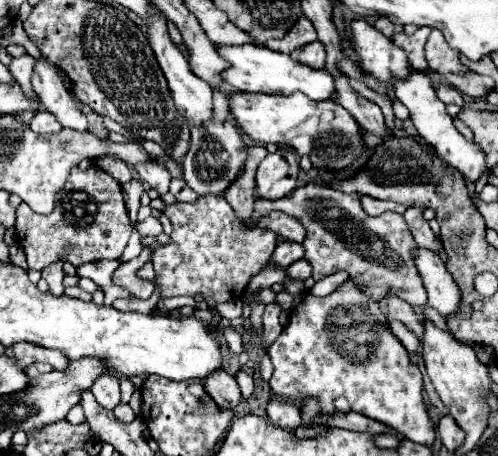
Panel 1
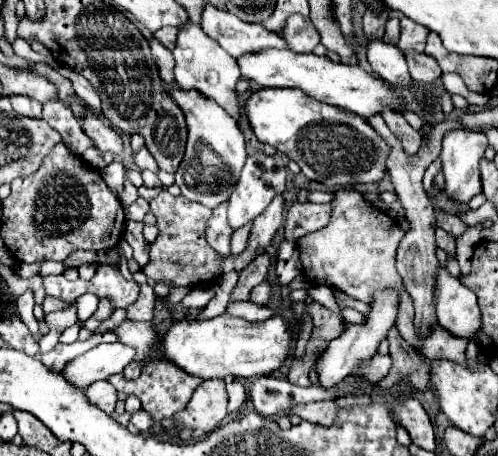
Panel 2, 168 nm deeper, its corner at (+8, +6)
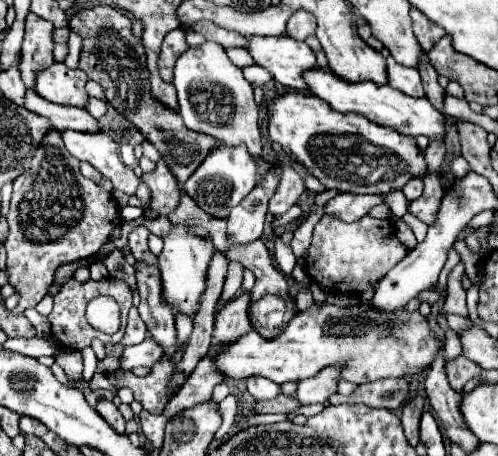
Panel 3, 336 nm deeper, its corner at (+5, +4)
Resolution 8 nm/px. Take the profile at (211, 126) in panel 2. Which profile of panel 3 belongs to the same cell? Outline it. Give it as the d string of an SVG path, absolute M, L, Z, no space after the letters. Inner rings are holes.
M221 143L215 151L207 155L201 167L187 179L185 189L205 213L209 213L211 217L227 219L229 211L253 191L255 183L257 183L257 163L247 153L247 149L243 145L227 147Z

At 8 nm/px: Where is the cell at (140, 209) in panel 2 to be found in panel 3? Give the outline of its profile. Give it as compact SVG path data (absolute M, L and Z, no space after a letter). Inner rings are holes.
M157 161L157 167L151 173L143 173L141 179L151 191L151 205L149 209L159 211L161 215L168 216L171 209L179 205L179 189L177 189L177 179L169 173L167 165Z

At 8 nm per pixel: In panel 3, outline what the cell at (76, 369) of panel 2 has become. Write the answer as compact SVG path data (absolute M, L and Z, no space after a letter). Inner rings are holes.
M147 337L137 345L125 347L123 359L121 359L121 369L133 369L139 365L153 367L159 359L163 359L163 347L159 347L159 343L155 343L151 337Z

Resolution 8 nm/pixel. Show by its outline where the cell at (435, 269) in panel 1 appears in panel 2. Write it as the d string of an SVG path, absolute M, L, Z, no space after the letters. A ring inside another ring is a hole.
M442 265L436 273L436 317L438 323L456 337L468 337L474 341L476 331L480 329L476 295Z

